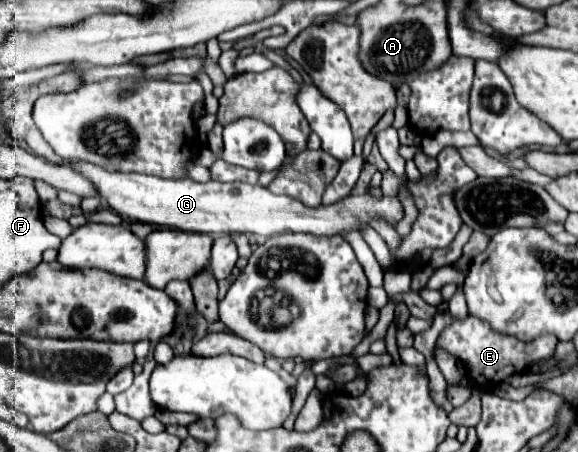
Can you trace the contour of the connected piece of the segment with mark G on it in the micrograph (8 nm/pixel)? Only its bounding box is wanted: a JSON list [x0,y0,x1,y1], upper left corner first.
[68,162,404,236]

